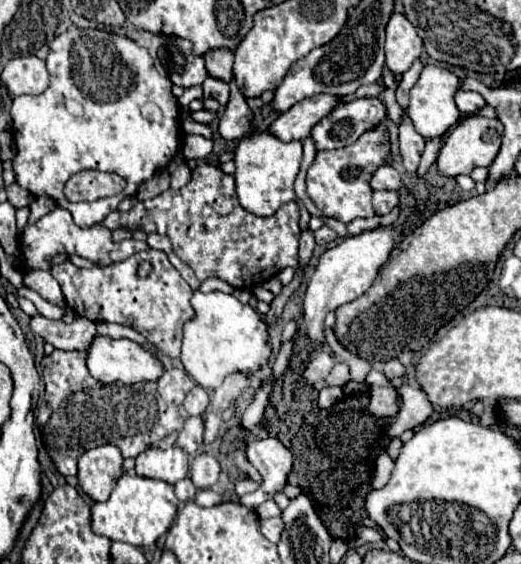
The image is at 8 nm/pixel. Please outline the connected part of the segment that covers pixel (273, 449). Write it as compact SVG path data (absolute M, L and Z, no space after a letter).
M266 437L248 443L248 461L262 475L262 485L258 487L258 491L242 497L240 503L254 511L258 505L282 491L292 469L292 453L278 439Z

